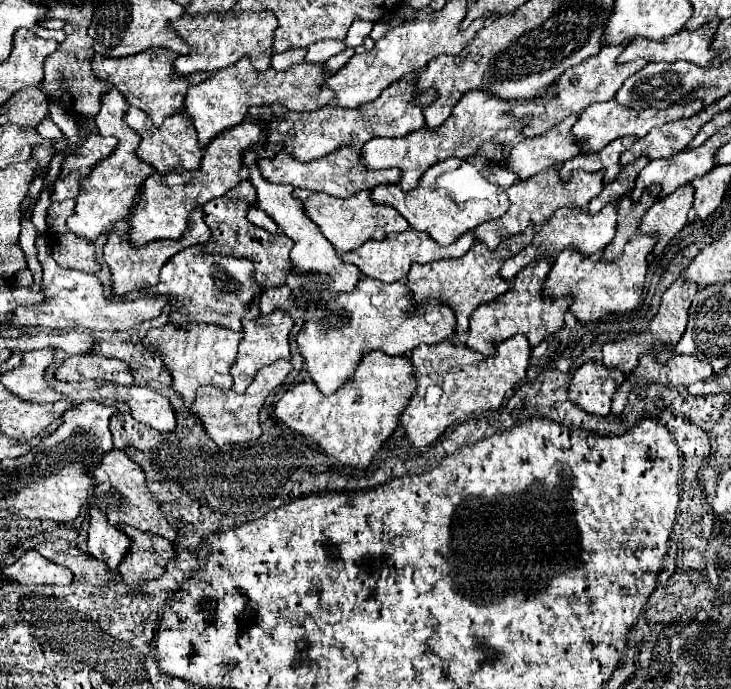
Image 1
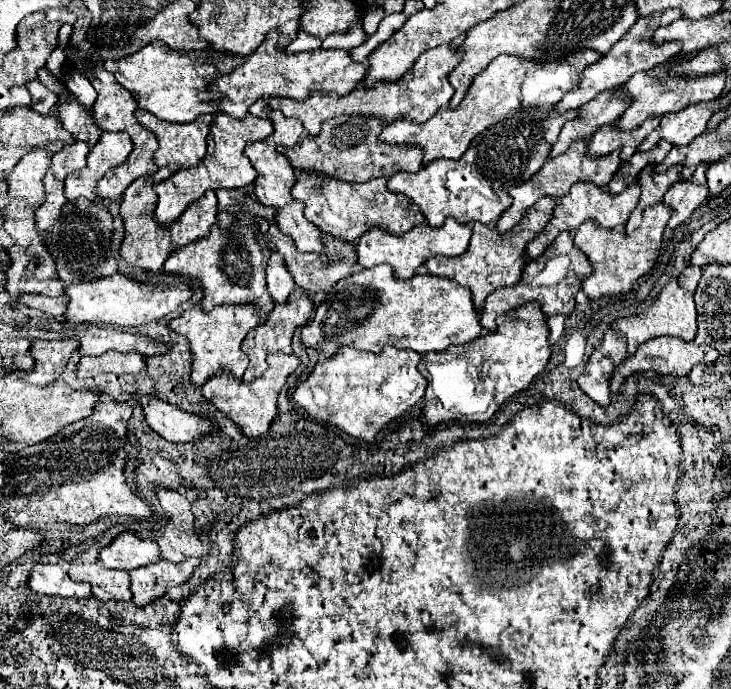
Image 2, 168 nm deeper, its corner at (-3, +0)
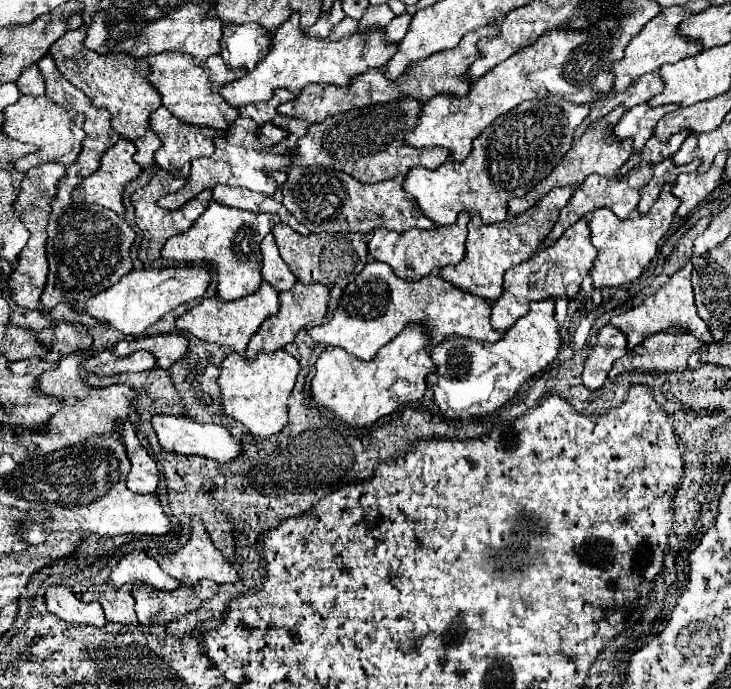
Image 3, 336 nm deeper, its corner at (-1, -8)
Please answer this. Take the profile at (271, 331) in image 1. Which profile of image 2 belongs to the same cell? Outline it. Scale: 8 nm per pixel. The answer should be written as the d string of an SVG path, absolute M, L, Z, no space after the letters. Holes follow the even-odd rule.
M294 292L294 294L288 298L286 304L276 304L274 310L268 314L268 318L266 318L262 324L258 324L258 326L256 326L256 328L244 338L242 352L250 358L250 364L248 364L248 368L246 368L246 372L244 372L244 378L242 378L246 384L252 382L254 378L258 378L258 376L268 368L268 364L266 364L266 356L268 356L270 352L292 354L292 346L290 346L290 342L292 342L294 330L300 328L300 326L304 326L304 324L310 320L312 312L314 312L314 304L312 304L312 300L310 300L304 292L302 292L302 294L300 294L300 292Z

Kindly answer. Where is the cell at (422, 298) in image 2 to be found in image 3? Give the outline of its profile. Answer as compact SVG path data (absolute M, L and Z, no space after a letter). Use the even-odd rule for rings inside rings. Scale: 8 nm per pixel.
M368 262L364 270L346 288L338 302L332 322L310 328L308 334L322 346L344 348L364 361L372 360L376 352L390 340L394 340L404 326L420 322L432 336L432 346L450 336L470 336L482 342L498 342L506 332L498 332L490 326L492 304L480 296L458 290L438 274L428 274L420 280L404 280L384 262Z

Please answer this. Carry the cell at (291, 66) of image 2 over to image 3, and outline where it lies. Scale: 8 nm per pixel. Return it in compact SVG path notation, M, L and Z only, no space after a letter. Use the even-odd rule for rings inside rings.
M298 12L290 16L276 32L272 40L272 50L268 56L254 68L254 72L246 74L244 78L230 82L228 88L222 90L222 96L236 108L244 104L254 104L254 102L266 102L270 100L272 92L276 88L288 88L288 90L302 90L306 84L312 82L326 82L326 84L336 84L336 86L346 86L350 78L366 72L368 68L384 66L388 60L396 54L398 44L388 42L384 36L384 28L368 28L358 30L352 36L344 36L342 40L322 40L322 38L310 38L302 28L298 20Z

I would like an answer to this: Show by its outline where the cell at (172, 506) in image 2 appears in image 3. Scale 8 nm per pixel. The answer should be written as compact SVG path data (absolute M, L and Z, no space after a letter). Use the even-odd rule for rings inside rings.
M194 520L192 522L194 528L192 528L192 534L190 534L190 542L182 548L176 548L176 550L170 550L168 554L164 554L162 558L158 558L160 566L164 572L168 572L170 576L178 578L182 584L196 584L200 580L212 580L216 584L234 584L238 582L238 570L222 556L222 552L212 544L210 536L206 534L206 528L202 526L200 520Z

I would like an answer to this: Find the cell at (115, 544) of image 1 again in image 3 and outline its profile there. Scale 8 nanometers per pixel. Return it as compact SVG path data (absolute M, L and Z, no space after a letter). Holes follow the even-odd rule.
M134 550L134 552L122 556L120 564L116 568L112 568L110 578L118 588L124 584L146 584L150 588L170 592L180 586L180 582L176 578L162 572L158 562L142 550Z

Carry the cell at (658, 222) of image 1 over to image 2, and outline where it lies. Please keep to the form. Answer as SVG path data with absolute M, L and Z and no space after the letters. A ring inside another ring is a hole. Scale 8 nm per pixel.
M700 164L694 170L694 176L684 180L684 182L676 182L670 186L670 190L664 194L662 202L672 208L672 216L668 222L668 228L674 230L676 226L684 224L692 212L696 208L700 208L700 204L708 198L708 188L706 188L706 164Z

